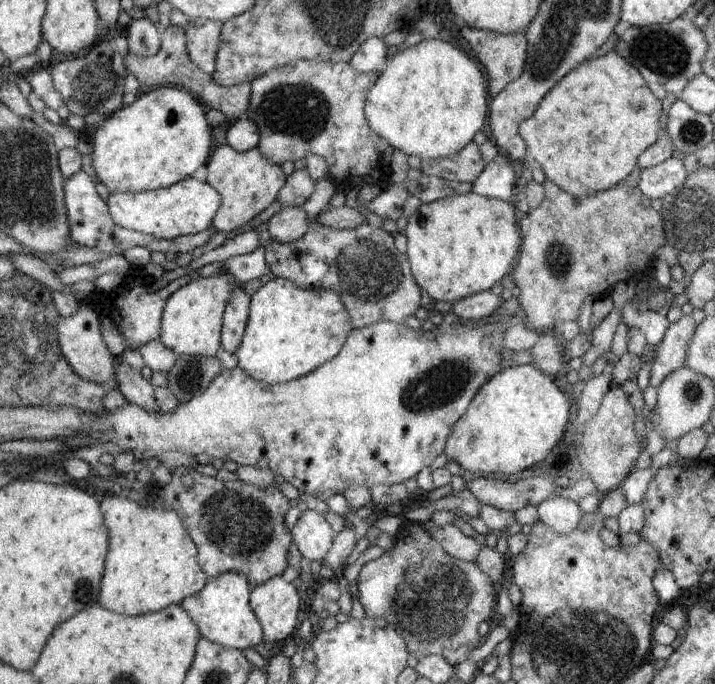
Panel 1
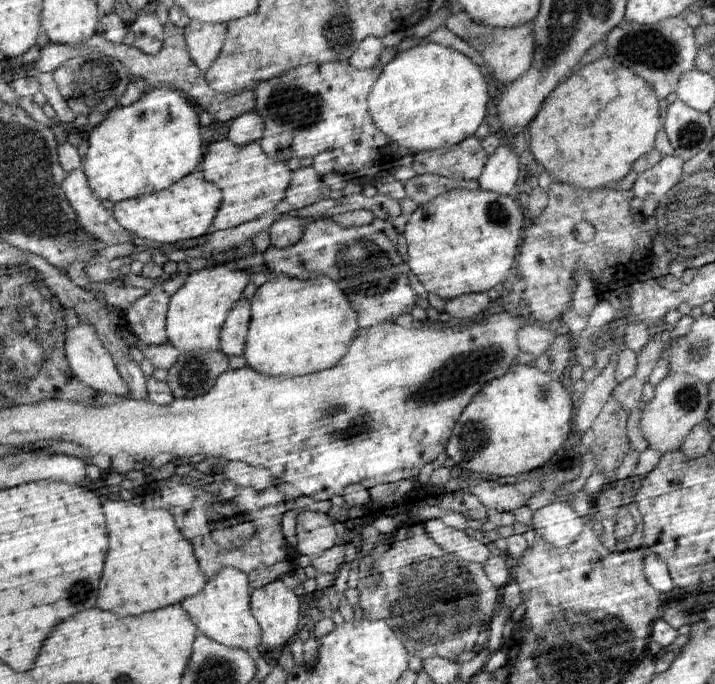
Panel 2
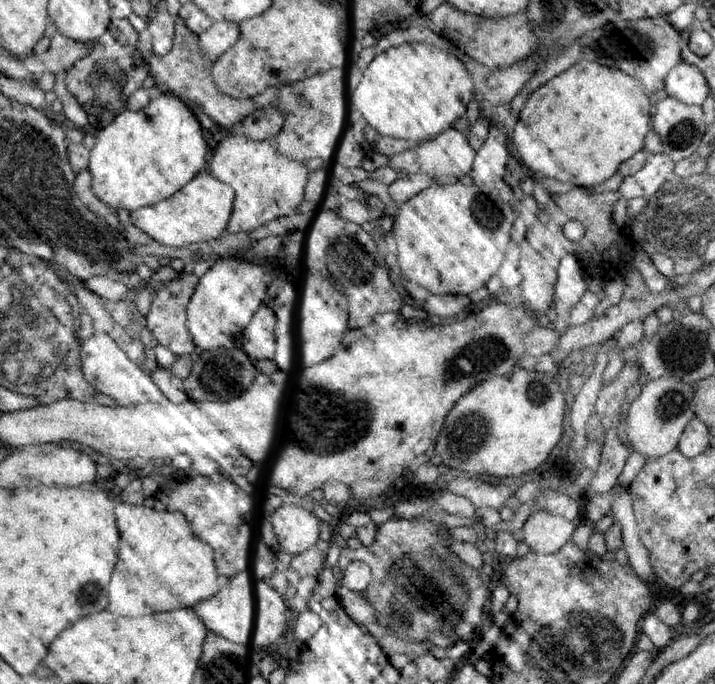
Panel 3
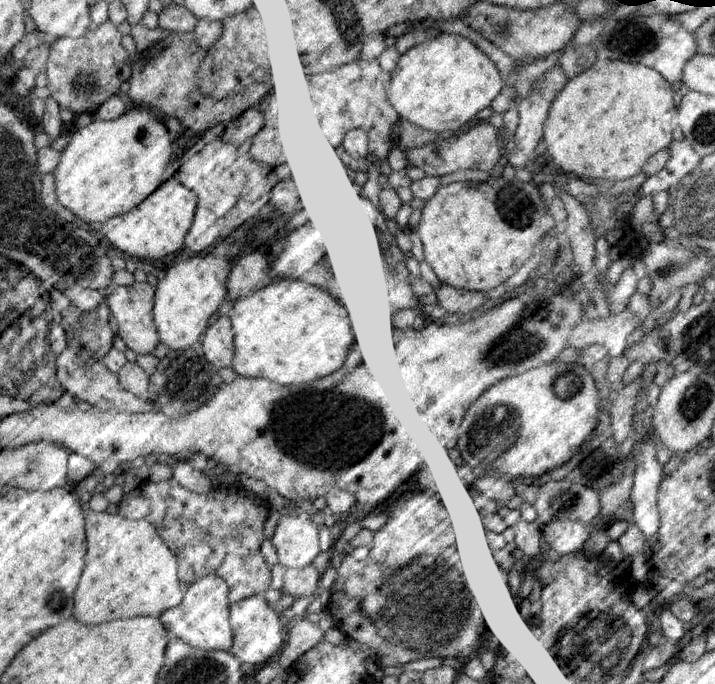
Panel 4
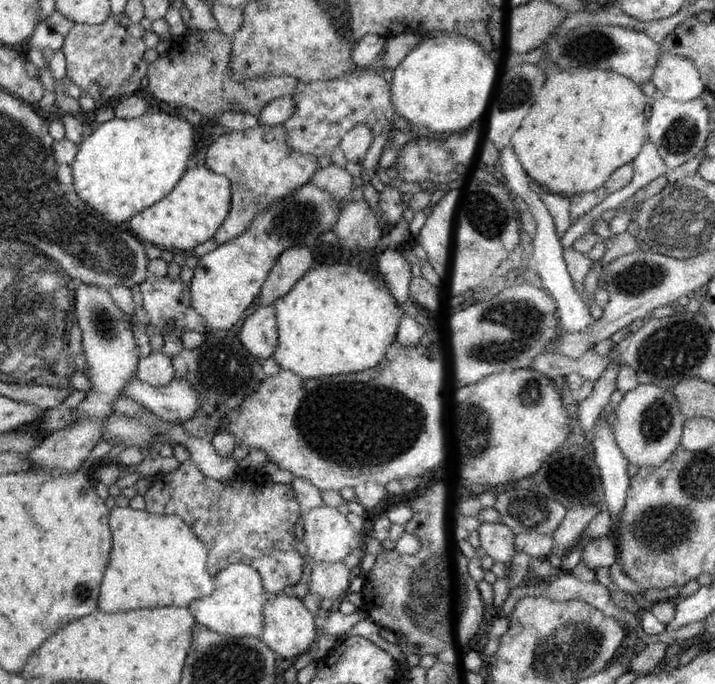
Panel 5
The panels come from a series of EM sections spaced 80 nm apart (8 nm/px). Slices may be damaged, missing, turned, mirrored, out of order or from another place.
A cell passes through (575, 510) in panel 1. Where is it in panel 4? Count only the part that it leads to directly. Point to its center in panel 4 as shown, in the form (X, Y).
(566, 537)

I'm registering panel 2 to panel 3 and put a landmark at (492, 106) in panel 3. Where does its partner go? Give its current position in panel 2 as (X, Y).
(507, 108)

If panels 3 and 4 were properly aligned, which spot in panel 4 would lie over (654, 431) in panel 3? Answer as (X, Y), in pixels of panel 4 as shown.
(686, 420)

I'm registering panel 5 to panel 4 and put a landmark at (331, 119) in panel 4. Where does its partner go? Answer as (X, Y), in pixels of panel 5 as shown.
(326, 127)

